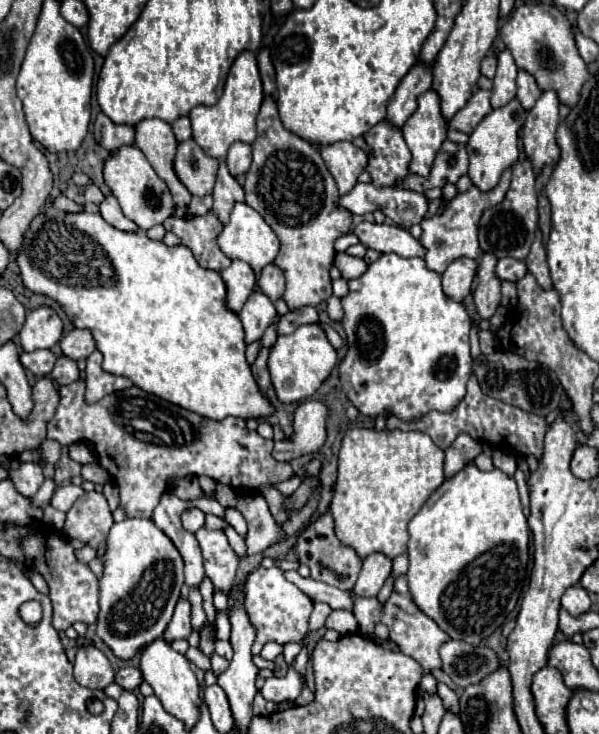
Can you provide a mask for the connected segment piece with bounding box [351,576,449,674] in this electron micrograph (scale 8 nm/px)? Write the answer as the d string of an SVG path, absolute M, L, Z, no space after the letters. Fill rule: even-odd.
M399 576L395 580L395 588L389 596L389 600L383 604L379 602L377 598L357 598L353 592L351 592L351 598L353 598L353 614L359 622L359 630L363 634L373 634L375 630L375 624L381 622L389 628L389 634L391 634L391 640L399 646L399 652L415 658L421 668L423 668L423 674L431 674L431 670L437 670L441 668L441 658L439 658L439 648L441 644L445 644L449 640L449 636L445 636L445 632L441 632L441 628L437 628L437 624L433 624L433 620L429 620L429 616L425 616L411 600L409 596L409 590L407 590L407 578L405 576Z

